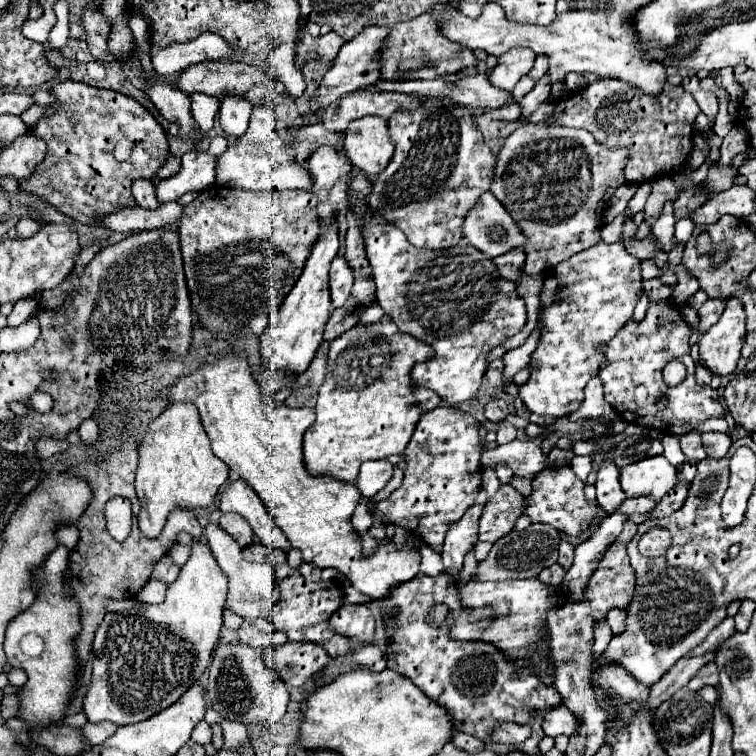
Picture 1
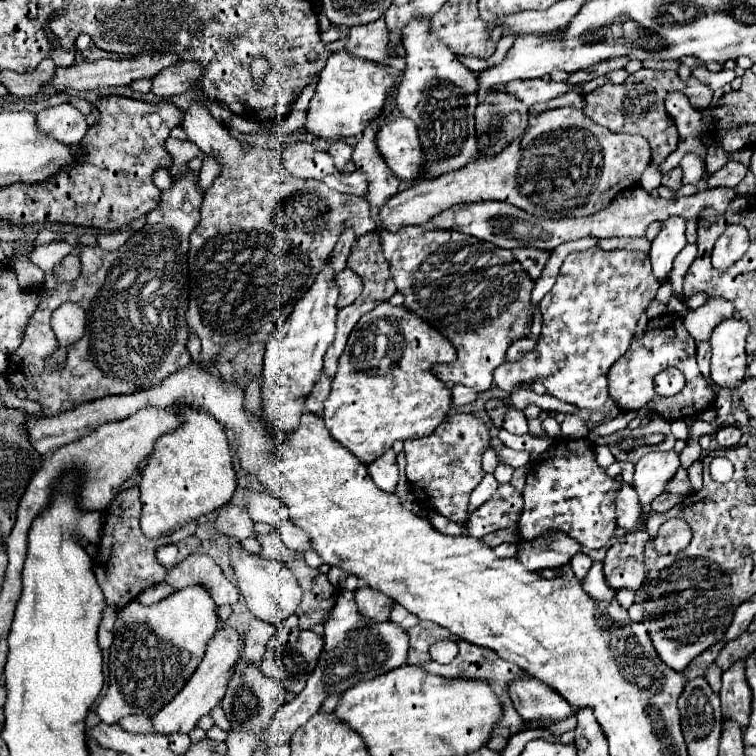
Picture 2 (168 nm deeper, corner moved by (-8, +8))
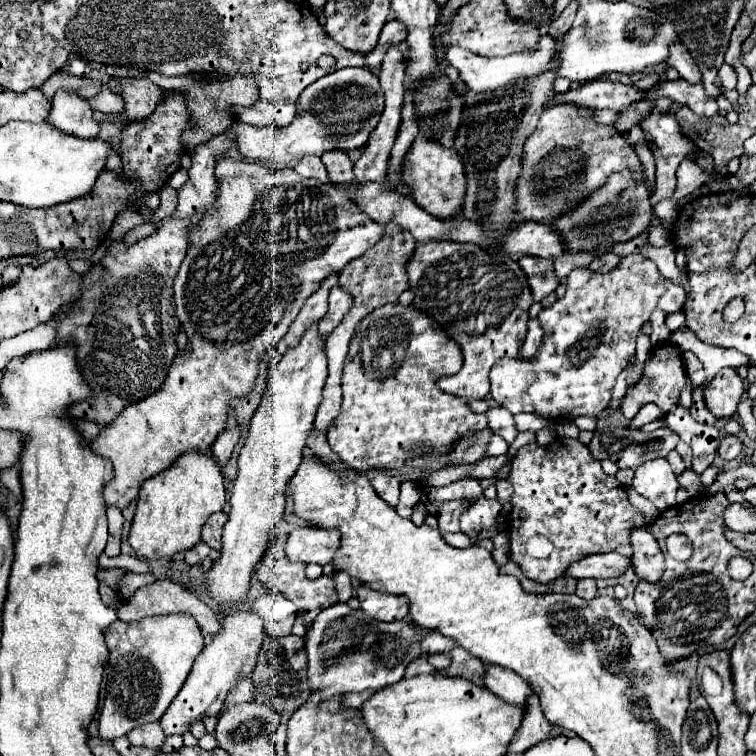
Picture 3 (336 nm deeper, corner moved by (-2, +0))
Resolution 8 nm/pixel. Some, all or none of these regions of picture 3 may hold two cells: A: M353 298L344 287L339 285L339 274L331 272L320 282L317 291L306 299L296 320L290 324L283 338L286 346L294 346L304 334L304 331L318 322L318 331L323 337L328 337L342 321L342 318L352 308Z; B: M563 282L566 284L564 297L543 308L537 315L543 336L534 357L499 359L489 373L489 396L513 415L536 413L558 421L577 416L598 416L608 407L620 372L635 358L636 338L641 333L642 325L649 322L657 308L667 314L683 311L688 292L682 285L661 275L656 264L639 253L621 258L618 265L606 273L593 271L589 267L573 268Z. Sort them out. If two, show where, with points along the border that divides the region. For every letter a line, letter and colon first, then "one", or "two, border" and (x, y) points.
A: two, border (338, 284), (329, 290), (325, 312), (318, 322)
B: one

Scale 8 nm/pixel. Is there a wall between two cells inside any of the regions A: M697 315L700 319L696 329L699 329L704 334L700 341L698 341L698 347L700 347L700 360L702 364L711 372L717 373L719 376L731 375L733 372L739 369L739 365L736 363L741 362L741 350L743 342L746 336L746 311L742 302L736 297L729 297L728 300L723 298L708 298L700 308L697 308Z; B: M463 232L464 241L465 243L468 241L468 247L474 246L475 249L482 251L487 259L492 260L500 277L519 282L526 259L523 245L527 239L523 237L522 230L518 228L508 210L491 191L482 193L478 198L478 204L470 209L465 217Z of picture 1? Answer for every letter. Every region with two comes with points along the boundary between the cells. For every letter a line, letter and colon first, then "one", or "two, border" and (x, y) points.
A: two, border (725, 300), (724, 308), (716, 322), (703, 332)
B: two, border (522, 247), (510, 248), (490, 259)

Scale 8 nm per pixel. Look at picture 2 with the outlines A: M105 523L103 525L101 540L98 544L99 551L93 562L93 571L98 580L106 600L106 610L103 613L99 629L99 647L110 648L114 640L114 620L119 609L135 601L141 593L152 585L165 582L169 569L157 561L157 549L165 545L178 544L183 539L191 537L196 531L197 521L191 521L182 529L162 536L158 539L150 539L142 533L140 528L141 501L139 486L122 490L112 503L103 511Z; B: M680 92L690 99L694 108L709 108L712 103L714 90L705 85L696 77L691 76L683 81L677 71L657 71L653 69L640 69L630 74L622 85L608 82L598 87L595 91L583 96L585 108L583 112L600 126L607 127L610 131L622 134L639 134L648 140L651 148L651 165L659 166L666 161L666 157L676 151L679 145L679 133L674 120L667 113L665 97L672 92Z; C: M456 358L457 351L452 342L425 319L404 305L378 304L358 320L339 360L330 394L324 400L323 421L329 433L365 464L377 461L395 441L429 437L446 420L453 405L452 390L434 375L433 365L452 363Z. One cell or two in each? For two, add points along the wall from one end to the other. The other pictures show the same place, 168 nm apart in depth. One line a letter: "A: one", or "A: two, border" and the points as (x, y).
A: one
B: one
C: one

